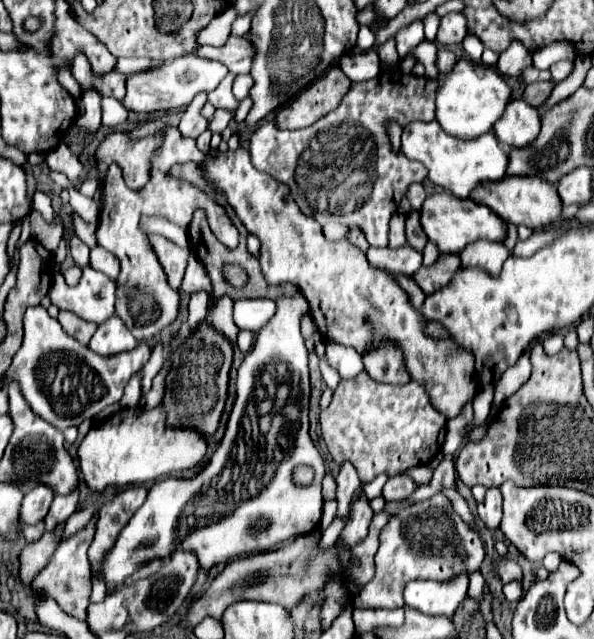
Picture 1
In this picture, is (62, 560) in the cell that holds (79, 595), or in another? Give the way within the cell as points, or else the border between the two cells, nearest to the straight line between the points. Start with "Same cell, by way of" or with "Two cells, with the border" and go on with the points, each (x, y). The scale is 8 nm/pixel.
Same cell, by way of (73, 574)

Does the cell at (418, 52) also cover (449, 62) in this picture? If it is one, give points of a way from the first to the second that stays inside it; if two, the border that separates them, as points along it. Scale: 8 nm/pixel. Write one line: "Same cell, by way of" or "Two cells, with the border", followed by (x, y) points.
Two cells, with the border (439, 45), (436, 64), (438, 70), (440, 71), (440, 74)

